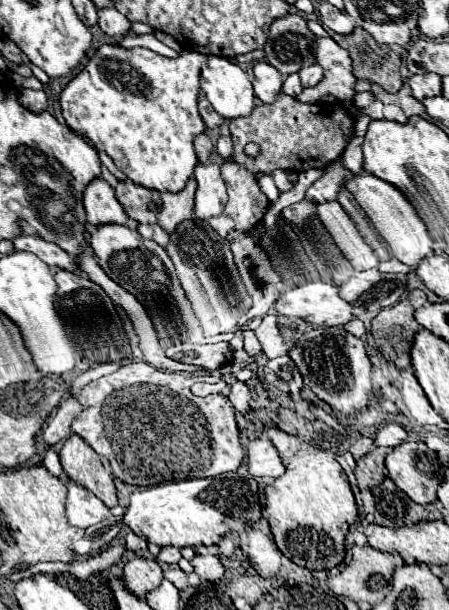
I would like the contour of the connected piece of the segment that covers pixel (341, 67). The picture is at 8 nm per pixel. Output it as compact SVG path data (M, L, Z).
M318 38L316 62L324 68L324 78L318 86L298 94L300 102L318 102L322 96L336 96L338 100L352 100L356 96L356 76L352 72L350 52L338 46L332 38Z

